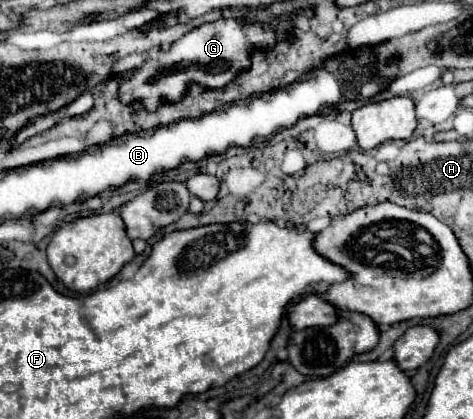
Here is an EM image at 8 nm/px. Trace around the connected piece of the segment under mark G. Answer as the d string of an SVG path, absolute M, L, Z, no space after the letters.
M219 18L217 22L203 24L187 32L169 50L159 54L159 60L145 60L143 66L131 78L119 78L121 102L141 100L147 110L155 110L165 96L169 102L177 102L187 92L187 82L197 82L207 88L223 88L241 70L249 66L249 50L267 48L275 44L275 32L259 24L241 24L241 20Z

